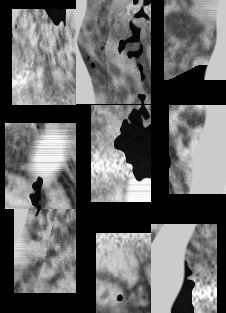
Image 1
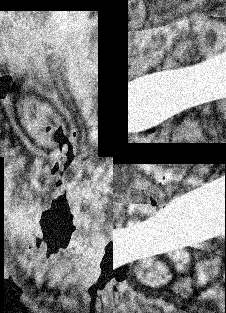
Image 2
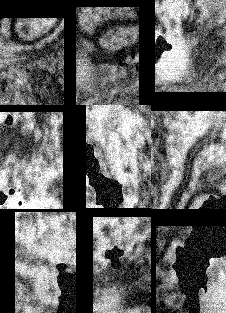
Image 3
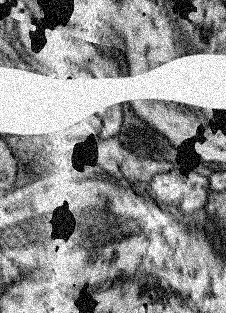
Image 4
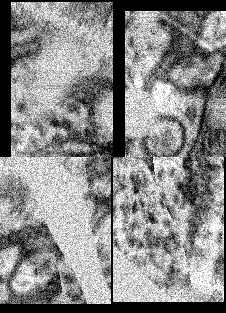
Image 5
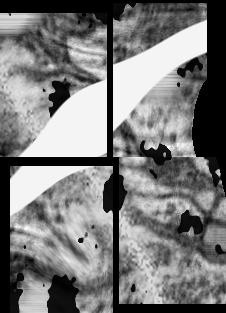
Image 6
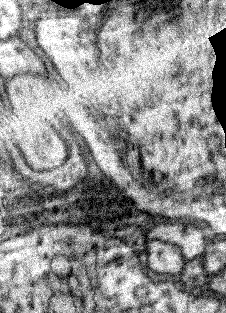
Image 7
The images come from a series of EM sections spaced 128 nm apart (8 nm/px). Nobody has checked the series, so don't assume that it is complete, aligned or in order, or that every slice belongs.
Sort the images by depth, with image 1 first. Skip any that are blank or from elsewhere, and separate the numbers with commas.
1, 3, 2, 7, 5, 4, 6

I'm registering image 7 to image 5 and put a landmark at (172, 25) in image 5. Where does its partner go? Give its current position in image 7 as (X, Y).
(50, 35)

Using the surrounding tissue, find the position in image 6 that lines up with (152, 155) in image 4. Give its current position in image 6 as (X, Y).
(158, 184)

